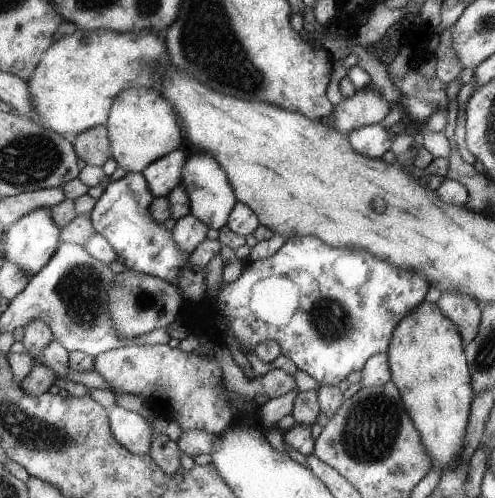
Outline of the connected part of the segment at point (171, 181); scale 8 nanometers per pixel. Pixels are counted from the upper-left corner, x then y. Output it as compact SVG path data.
M178 149L149 164L141 173L149 183L150 192L158 198L167 196L181 182L182 171L186 162L184 151Z

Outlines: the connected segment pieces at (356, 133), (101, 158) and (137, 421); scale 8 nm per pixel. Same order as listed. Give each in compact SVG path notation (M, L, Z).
M379 123L366 125L347 134L353 147L364 156L379 159L391 150L392 137Z
M98 125L89 131L78 133L73 147L77 151L77 156L87 165L102 167L104 162L108 162L112 150L109 129L105 125Z
M115 404L108 409L109 424L116 439L135 455L148 455L154 430L145 415Z

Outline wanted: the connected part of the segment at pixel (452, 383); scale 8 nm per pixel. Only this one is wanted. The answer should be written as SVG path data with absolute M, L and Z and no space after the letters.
M424 299L413 311L402 317L386 352L391 380L400 390L405 408L421 432L423 445L431 458L431 463L442 472L459 461L459 452L464 442L473 401L471 376L464 345L457 326L441 311L438 304Z

